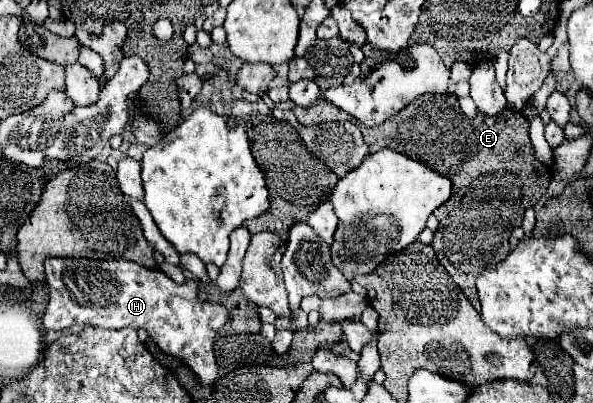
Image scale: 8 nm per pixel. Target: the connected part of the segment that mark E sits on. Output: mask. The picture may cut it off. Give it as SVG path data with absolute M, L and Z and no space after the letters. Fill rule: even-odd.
M452 95L418 97L418 101L410 103L410 109L398 111L390 117L390 121L384 121L378 127L360 125L370 153L388 147L408 157L414 157L420 151L424 155L440 155L432 159L428 157L426 165L450 177L454 183L454 193L434 211L440 219L440 227L434 233L432 247L438 261L446 267L454 283L464 291L474 307L478 307L474 279L482 273L482 269L496 265L496 255L482 255L480 239L492 239L492 243L506 245L500 255L504 259L510 251L508 239L512 229L520 225L524 211L540 201L552 179L552 171L536 159L532 145L518 145L516 149L516 125L520 125L520 113L510 109L504 109L492 117L482 113L476 113L476 117L466 117L458 109L458 103L452 101ZM488 229L492 229L490 237L484 235Z

